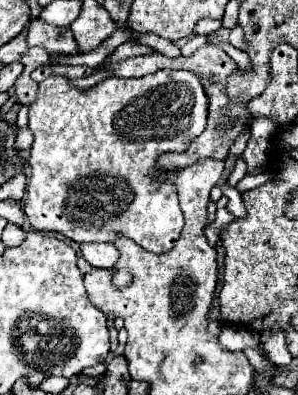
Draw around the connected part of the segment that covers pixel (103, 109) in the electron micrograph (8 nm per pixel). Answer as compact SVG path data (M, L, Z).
M158 70L158 72L146 74L142 78L122 78L122 80L106 78L88 90L80 90L80 88L72 86L66 76L60 76L60 74L48 76L46 80L40 82L38 100L30 106L28 128L34 134L34 144L32 144L32 150L28 156L28 164L30 164L32 172L30 172L30 184L26 190L26 200L24 200L24 214L30 222L30 226L34 230L42 230L42 232L58 232L58 234L62 234L62 236L66 236L78 244L82 244L82 242L112 242L116 234L124 234L148 252L156 252L156 254L170 252L174 248L176 240L180 238L180 232L184 226L184 216L182 216L182 210L178 206L178 194L176 194L174 186L152 186L150 172L156 168L156 158L160 154L186 150L188 144L204 132L206 118L208 118L208 96L206 96L206 90L202 86L202 78L194 72L188 72L188 70Z

